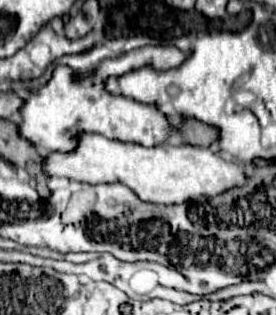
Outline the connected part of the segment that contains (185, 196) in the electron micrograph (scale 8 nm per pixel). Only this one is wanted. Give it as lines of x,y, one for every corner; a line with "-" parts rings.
83,133
79,147
73,153
53,153
45,157
45,173
75,179
81,183
123,183
131,187
137,197
151,203
185,203
201,197
213,197
227,189
247,183
245,165
221,159
211,149
193,145
157,145
143,147
137,143
123,143
95,133

